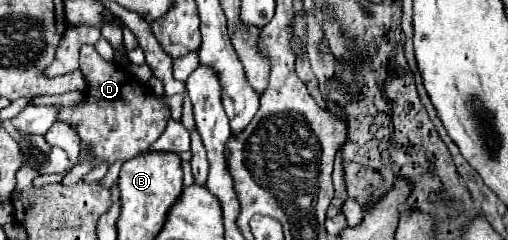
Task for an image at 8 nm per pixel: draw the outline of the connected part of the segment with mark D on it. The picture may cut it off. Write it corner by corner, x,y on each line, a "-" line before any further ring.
89,45
81,47
79,65
85,77
83,99
71,107
59,103
53,105
59,111
57,121
69,123
81,139
79,163
89,159
93,167
101,163
111,167
115,161
127,161
141,151
147,151
171,119
171,109
165,105
163,95
155,95
145,83
131,77
125,69
103,61
101,55

